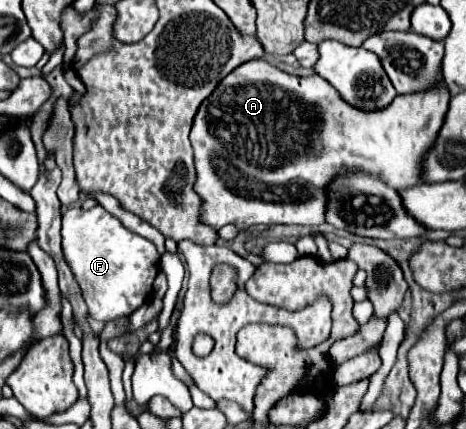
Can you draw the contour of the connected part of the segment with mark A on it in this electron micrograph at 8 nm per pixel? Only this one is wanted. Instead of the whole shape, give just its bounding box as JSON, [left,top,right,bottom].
[191,59,449,229]

